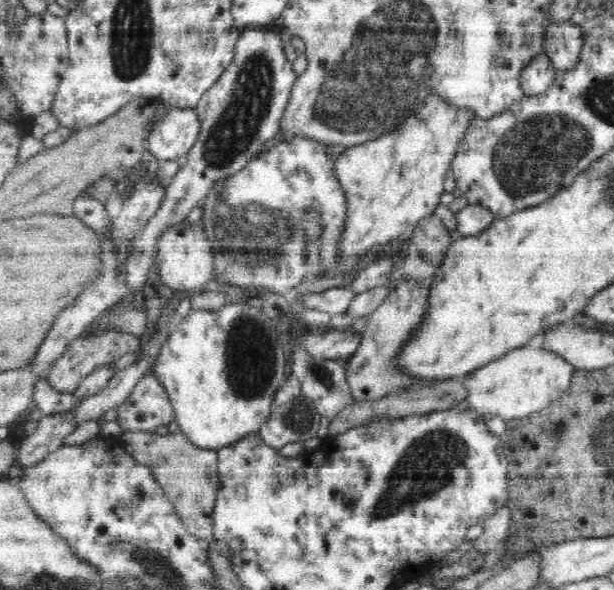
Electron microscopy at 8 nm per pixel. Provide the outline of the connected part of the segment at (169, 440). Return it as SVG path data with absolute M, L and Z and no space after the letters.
M124 431L118 439L123 443L127 454L131 454L137 462L151 468L153 477L173 504L187 531L203 544L215 544L213 509L207 507L214 508L218 499L218 451L197 448L181 432L175 435L157 435L154 431Z

